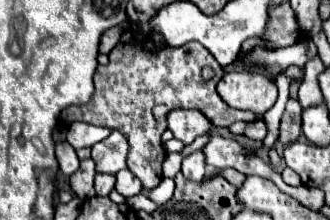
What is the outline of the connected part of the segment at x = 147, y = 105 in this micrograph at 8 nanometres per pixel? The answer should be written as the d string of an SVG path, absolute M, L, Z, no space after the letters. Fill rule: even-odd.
M126 29L120 43L108 57L110 63L96 69L96 91L92 101L80 107L66 107L60 119L64 125L84 121L124 133L130 143L128 169L142 181L144 193L152 191L162 181L162 161L166 157L166 149L160 135L166 129L168 111L198 109L214 123L214 127L230 127L234 121L256 119L254 113L232 109L218 97L216 81L222 79L224 71L200 43L192 41L182 47L166 45L158 51L150 35L144 35L140 29Z

